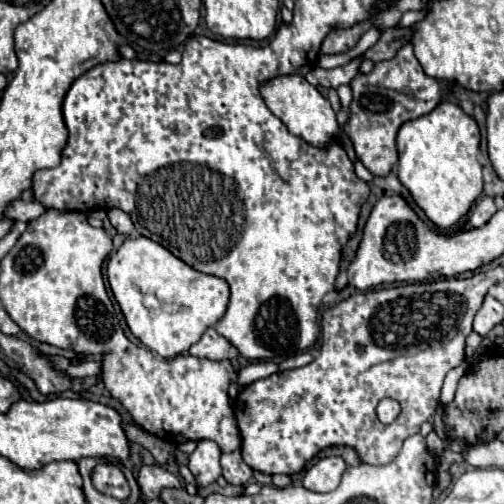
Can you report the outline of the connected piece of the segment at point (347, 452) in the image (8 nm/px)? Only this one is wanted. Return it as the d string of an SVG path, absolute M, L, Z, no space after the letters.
M330 447L330 449L326 451L326 455L338 455L338 457L342 457L348 465L358 465L358 463L360 463L360 457L358 457L358 453L356 453L352 447Z

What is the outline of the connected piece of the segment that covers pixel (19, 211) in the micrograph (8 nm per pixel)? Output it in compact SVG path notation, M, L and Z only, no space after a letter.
M18 199L18 201L14 201L12 207L8 209L6 217L10 217L10 219L18 219L18 221L32 221L32 219L40 217L40 215L46 213L46 211L48 211L48 207L44 207L44 205L38 203L38 201L24 203L22 199Z

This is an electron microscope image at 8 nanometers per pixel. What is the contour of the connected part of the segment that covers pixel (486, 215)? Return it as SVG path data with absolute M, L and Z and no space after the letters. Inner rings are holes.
M482 197L478 201L478 205L474 207L472 215L470 215L470 225L476 229L476 227L482 227L488 223L488 219L496 213L496 205L494 205L494 199L492 197Z

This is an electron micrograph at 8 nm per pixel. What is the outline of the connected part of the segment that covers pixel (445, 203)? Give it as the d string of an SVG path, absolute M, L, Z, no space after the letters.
M442 101L432 113L420 119L406 121L398 131L398 179L410 191L416 205L438 229L448 229L458 223L482 193L480 140L480 130L476 121L450 101Z

